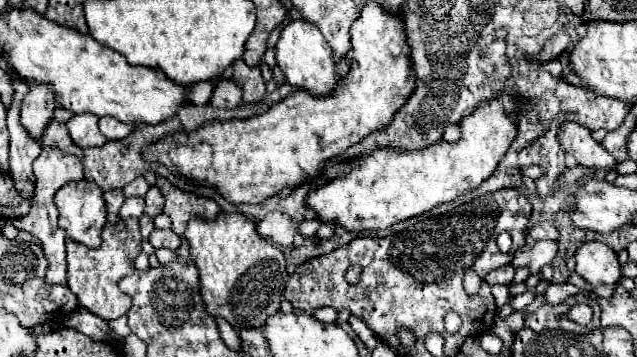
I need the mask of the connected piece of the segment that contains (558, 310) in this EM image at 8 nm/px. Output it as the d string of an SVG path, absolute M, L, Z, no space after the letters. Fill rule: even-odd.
M581 293L568 297L565 300L565 304L556 304L556 306L544 304L544 308L538 308L534 314L528 314L526 326L530 326L536 332L561 329L576 335L584 334L584 332L588 332L588 328L584 328L584 326L574 323L567 318L562 318L560 315L567 312L569 307L576 303L586 303L594 310L594 316L592 316L592 322L590 322L590 332L600 328L600 306L598 306L598 302L594 302L592 298L589 300L588 297Z

